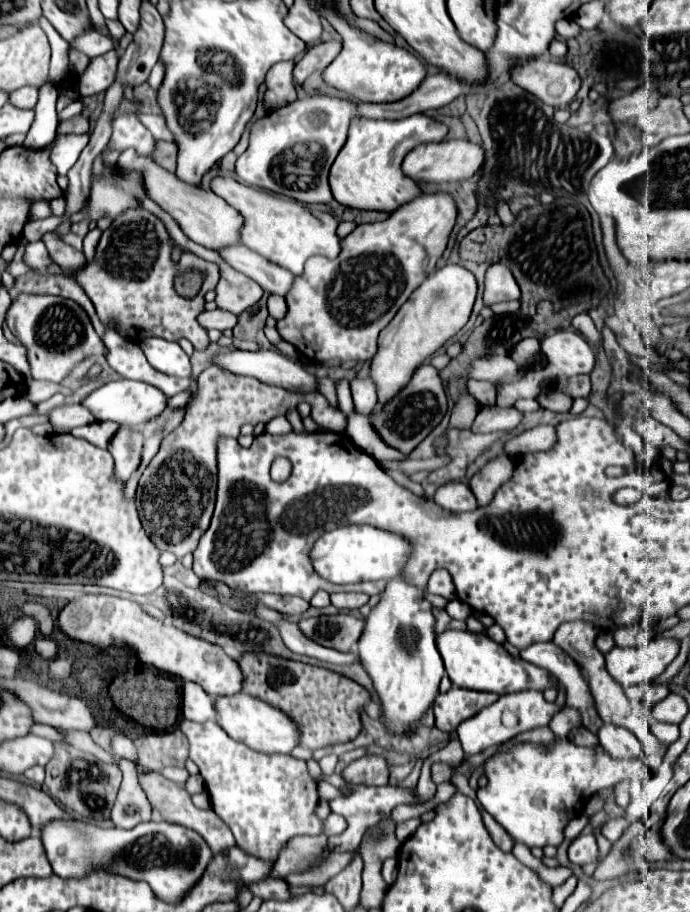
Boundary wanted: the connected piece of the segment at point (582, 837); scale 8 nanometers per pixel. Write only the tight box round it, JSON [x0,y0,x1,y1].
[569,834,597,866]

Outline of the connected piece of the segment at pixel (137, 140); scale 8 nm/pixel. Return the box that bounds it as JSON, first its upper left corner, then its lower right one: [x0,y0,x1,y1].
[107,112,155,158]

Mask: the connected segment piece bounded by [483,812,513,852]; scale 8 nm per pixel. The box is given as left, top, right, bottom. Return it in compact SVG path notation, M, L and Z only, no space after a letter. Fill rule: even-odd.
M483 812L483 820L485 820L485 826L487 826L493 842L495 842L501 850L507 850L507 852L509 852L509 850L513 848L513 838L511 838L487 812Z

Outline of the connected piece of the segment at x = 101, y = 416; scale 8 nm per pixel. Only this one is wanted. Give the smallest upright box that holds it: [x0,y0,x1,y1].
[81,378,167,426]

